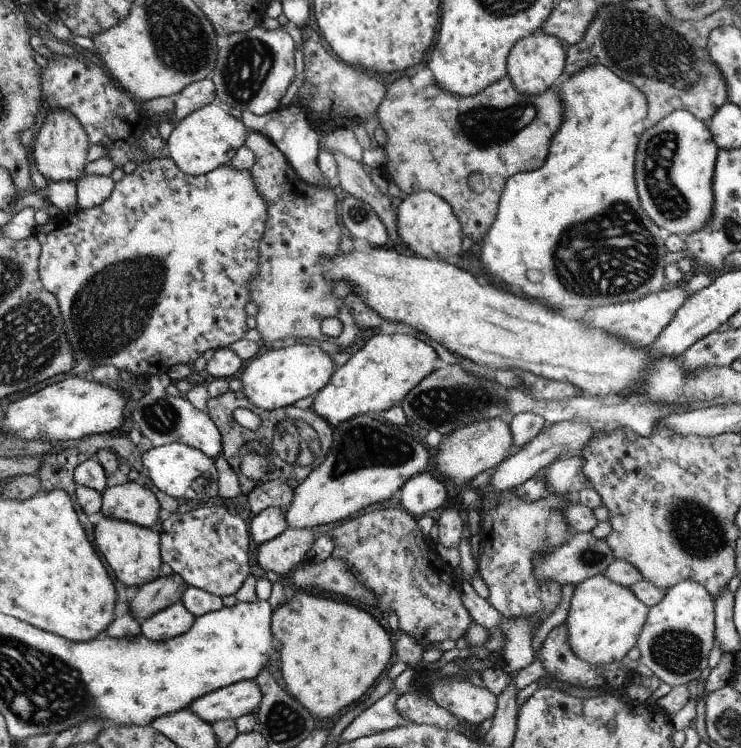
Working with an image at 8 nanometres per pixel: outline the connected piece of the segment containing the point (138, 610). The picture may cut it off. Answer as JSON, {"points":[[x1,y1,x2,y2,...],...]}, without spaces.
{"points":[[174,572,171,575,161,575,155,581,142,585,134,599,126,602,125,606,142,623,146,618,180,601,186,590,188,584,180,574]]}

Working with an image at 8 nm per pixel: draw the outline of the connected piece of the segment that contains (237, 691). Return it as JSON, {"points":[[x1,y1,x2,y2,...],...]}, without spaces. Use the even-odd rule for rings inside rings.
{"points":[[253,680,238,681,224,688,206,693,202,698,191,702,190,710,198,714,204,722,236,720,250,714,261,703,262,690]]}

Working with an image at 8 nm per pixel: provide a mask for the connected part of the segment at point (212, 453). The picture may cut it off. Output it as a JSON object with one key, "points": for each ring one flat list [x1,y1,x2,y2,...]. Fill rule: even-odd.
{"points":[[161,374,148,379,150,390,137,395,137,402,132,415,135,427,155,447,172,443,184,443,198,448,210,460,215,461,222,452,222,435,220,431,216,428,212,418,208,416,207,411,201,411,199,408,192,406,188,399,169,396,167,387,170,381,170,374]]}

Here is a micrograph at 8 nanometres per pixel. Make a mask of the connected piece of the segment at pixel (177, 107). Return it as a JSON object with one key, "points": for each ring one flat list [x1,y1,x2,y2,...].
{"points":[[210,77,188,85,182,93,174,96,174,118,184,120,194,110,209,105,214,101,215,90,215,84]]}

